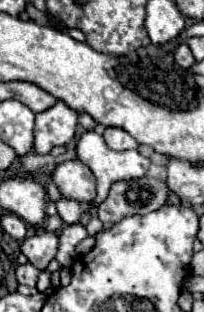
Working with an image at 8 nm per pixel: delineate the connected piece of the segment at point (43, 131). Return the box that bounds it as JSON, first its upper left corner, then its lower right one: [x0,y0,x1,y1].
[34,101,78,155]

